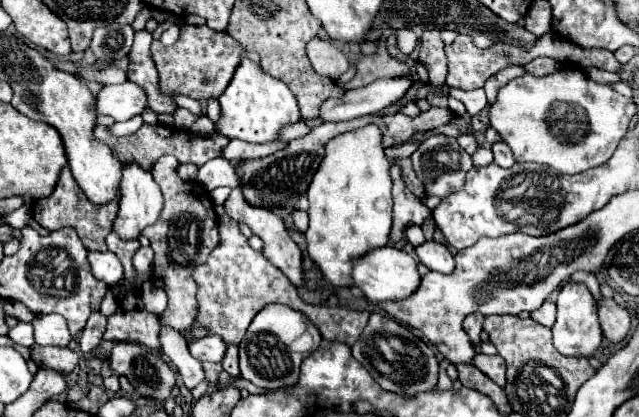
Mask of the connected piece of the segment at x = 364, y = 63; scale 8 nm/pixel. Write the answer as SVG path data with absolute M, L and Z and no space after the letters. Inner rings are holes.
M385 36L379 40L379 52L373 56L361 56L357 62L357 74L351 82L347 82L343 88L359 88L367 86L379 78L403 78L409 76L411 70L405 62L399 62L397 58L389 56L385 50Z

